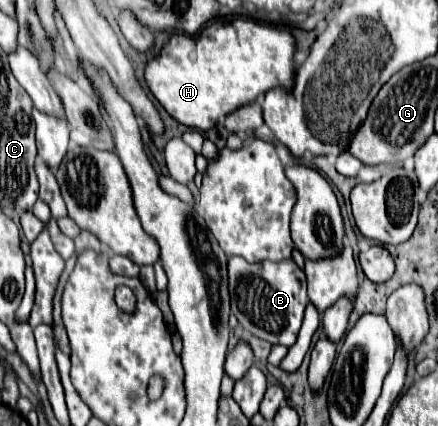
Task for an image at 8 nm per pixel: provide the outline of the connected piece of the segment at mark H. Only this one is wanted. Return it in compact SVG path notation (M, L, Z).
M231 19L231 21L215 21L201 29L197 35L185 35L175 33L167 39L163 49L155 53L151 61L145 65L145 83L149 91L155 95L155 99L163 105L163 109L179 123L207 131L211 129L221 115L229 115L241 105L253 103L259 93L265 93L275 87L287 87L293 85L293 53L295 53L295 41L291 33L279 31L271 25L255 23L253 19Z

